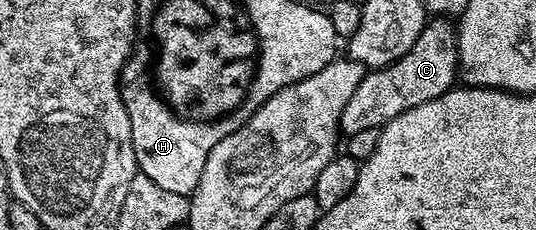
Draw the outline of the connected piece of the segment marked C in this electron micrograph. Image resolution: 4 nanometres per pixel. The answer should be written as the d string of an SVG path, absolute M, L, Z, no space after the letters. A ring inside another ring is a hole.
M446 16L431 17L420 32L416 44L412 44L412 48L408 48L400 60L371 69L362 77L348 104L344 104L344 112L340 116L343 135L386 126L396 116L408 112L408 108L436 100L436 96L452 89L459 77L458 36L450 22L451 19Z

